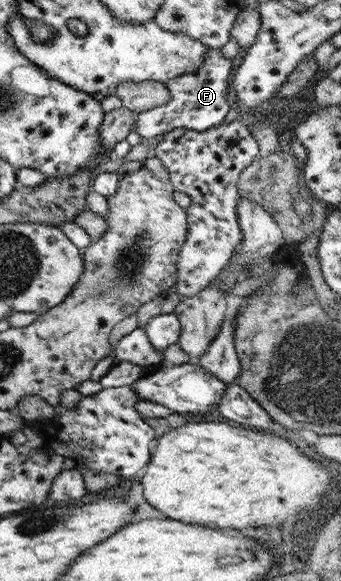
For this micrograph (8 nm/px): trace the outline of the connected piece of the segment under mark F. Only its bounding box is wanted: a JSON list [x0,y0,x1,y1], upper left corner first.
[134,48,235,142]

